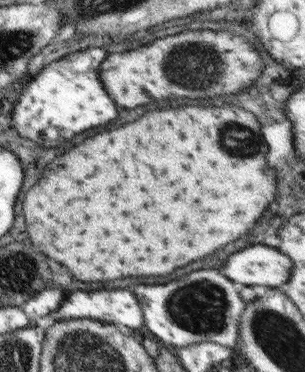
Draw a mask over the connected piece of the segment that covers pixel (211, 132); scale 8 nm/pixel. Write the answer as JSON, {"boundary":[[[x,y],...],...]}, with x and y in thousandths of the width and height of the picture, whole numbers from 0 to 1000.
{"boundary":[[[597,288],[597,293],[538,293],[538,298],[492,298],[459,320],[413,331],[387,347],[341,352],[308,374],[282,374],[275,384],[249,390],[236,406],[184,422],[131,476],[131,487],[85,519],[79,530],[79,583],[85,583],[85,621],[118,664],[164,696],[203,707],[230,723],[230,734],[262,755],[374,755],[407,745],[485,745],[485,739],[551,739],[584,718],[603,718],[630,702],[649,702],[675,685],[695,685],[708,669],[774,648],[807,621],[833,610],[852,589],[866,562],[892,546],[905,519],[898,460],[872,444],[875,384],[852,363],[846,317],[787,288]]]}

